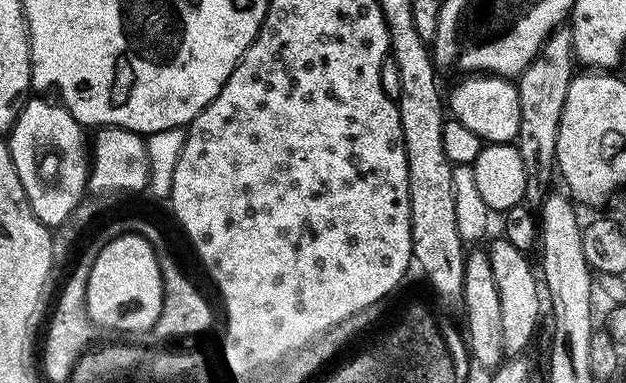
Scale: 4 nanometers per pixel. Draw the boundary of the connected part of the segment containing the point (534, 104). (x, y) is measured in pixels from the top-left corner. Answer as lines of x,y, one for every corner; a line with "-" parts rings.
557,28
548,35
536,59
518,75
516,91
520,123
514,144
522,156
522,164
526,164
529,183
544,182
554,174
558,148
558,124
562,120
566,92
574,77
572,66
574,67
572,31
568,28

